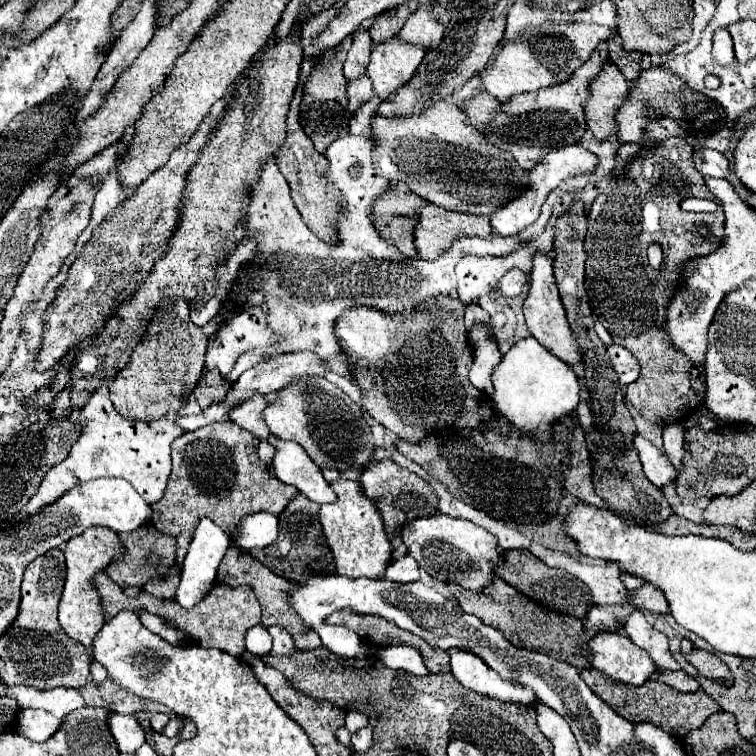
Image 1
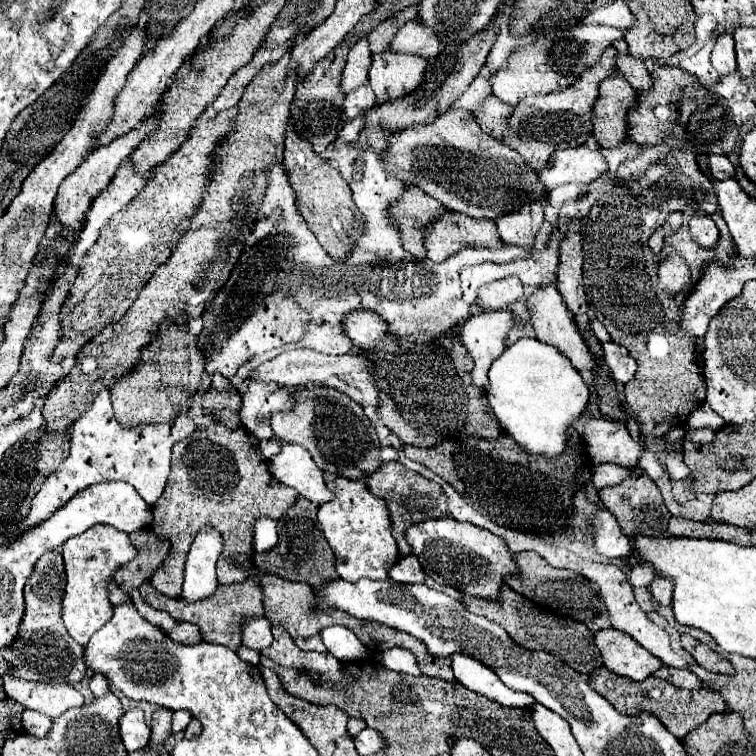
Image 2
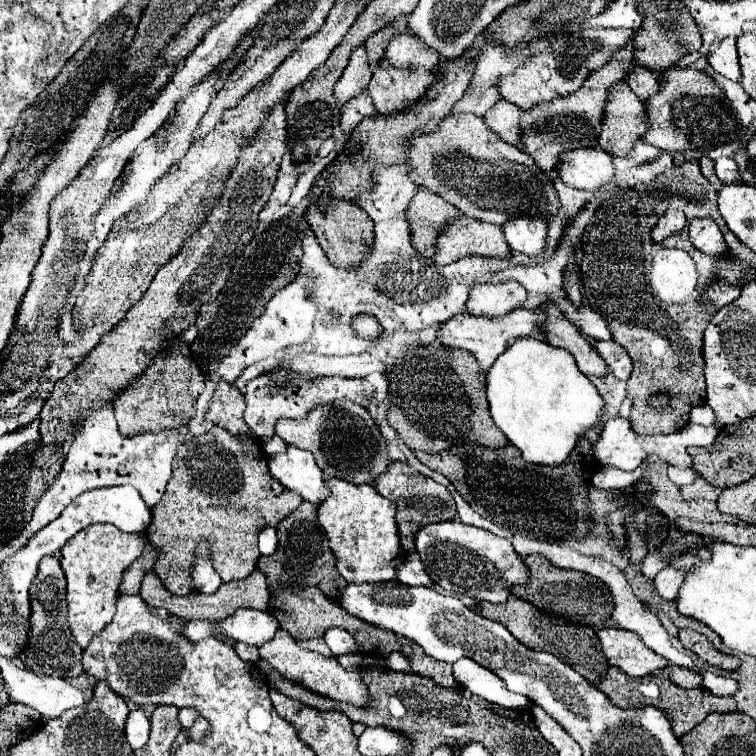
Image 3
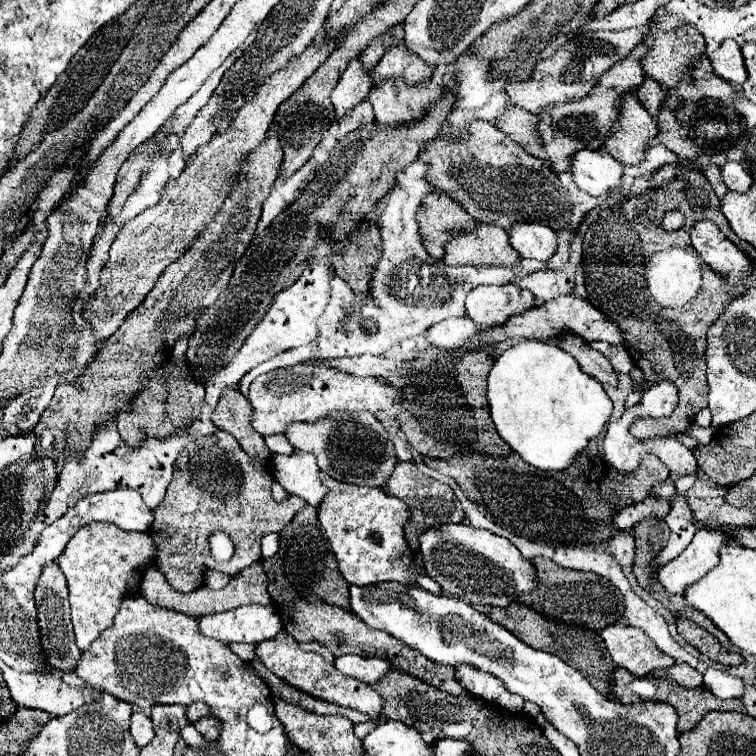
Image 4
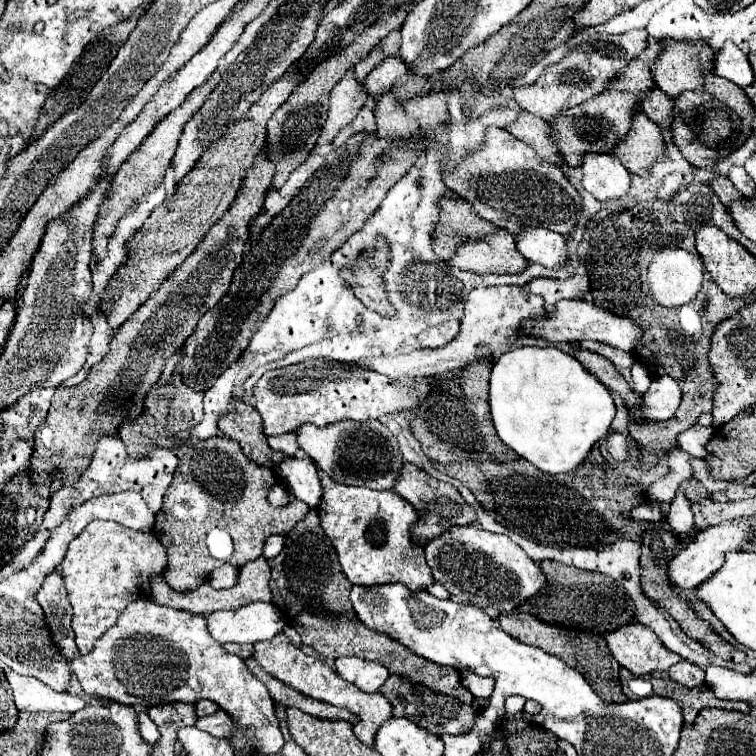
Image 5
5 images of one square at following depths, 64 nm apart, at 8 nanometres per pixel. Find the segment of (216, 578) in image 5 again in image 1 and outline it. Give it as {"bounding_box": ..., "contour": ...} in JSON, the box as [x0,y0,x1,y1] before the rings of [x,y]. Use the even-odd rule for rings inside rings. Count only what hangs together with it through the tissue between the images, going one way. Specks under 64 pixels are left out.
{"bounding_box":[174,518,230,608],"contour":[[[202,518],[194,530],[194,538],[192,538],[188,554],[182,562],[180,584],[176,588],[174,600],[178,600],[184,608],[192,608],[196,602],[200,602],[206,596],[206,592],[216,584],[216,568],[220,566],[228,546],[230,546],[230,536],[220,526],[216,526],[210,518]]]}

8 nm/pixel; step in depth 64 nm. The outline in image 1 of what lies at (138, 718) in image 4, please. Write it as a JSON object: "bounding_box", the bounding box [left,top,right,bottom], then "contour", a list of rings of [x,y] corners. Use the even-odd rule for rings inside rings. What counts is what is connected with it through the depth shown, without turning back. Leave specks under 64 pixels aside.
{"bounding_box":[108,714,146,752],"contour":[[[108,714],[108,728],[120,752],[136,752],[146,743],[145,732],[140,728],[140,722],[134,714]]]}

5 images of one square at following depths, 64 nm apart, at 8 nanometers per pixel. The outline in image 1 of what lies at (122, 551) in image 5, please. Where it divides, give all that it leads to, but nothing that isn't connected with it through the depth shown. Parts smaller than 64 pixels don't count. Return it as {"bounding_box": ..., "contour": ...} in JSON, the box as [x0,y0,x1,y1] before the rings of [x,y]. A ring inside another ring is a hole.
{"bounding_box":[60,526,120,648],"contour":[[[92,526],[92,528],[86,528],[82,534],[70,538],[64,554],[66,554],[68,574],[66,574],[66,586],[62,592],[62,600],[60,600],[60,626],[72,640],[90,648],[94,636],[106,622],[102,616],[96,590],[90,584],[90,578],[96,572],[102,572],[112,560],[116,560],[116,556],[120,556],[120,540],[118,540],[118,534],[112,532],[110,528]]]}

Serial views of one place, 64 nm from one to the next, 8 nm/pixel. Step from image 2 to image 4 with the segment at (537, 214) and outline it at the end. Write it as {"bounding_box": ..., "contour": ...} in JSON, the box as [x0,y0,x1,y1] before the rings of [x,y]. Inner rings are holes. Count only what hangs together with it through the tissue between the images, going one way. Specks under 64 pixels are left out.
{"bounding_box":[508,224,556,262],"contour":[[[512,224],[508,230],[512,248],[522,258],[536,258],[546,262],[556,252],[556,234],[540,224]]]}

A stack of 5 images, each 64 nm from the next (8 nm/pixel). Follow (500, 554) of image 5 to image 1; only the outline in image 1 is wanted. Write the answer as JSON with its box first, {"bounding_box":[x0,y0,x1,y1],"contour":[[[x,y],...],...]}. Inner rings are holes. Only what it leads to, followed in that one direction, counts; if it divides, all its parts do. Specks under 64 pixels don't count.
{"bounding_box":[402,512,502,590],"contour":[[[440,512],[404,524],[402,542],[406,544],[408,554],[432,578],[440,582],[456,582],[468,590],[478,590],[488,586],[488,580],[492,578],[502,552],[502,548],[496,544],[496,538],[484,528],[476,526],[474,522],[452,518]]]}

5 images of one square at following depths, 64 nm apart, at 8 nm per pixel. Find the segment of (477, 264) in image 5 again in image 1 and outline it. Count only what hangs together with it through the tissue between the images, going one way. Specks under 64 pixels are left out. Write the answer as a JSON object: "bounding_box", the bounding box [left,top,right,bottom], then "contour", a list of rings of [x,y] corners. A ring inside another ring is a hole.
{"bounding_box":[414,204,492,260],"contour":[[[426,204],[422,212],[418,212],[416,220],[418,224],[414,226],[414,246],[418,250],[418,258],[424,260],[438,258],[458,236],[476,234],[488,238],[492,232],[488,216],[452,212],[434,204]]]}

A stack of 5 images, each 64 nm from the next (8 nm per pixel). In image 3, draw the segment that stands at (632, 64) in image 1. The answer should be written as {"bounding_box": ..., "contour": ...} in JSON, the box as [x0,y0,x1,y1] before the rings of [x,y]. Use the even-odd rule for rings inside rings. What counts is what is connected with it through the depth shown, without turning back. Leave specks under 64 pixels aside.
{"bounding_box":[626,66,658,102],"contour":[[[634,66],[628,72],[628,80],[626,82],[640,96],[642,102],[646,102],[648,98],[658,94],[658,78],[652,72],[648,72],[646,68],[642,68],[642,66]]]}

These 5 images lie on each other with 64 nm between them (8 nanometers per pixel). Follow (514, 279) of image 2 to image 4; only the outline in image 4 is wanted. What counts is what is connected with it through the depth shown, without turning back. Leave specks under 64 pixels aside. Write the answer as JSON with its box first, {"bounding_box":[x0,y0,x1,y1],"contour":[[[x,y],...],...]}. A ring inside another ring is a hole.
{"bounding_box":[466,284,534,324],"contour":[[[518,284],[478,286],[466,298],[466,316],[476,324],[504,324],[508,316],[526,312],[534,304],[534,296]]]}

